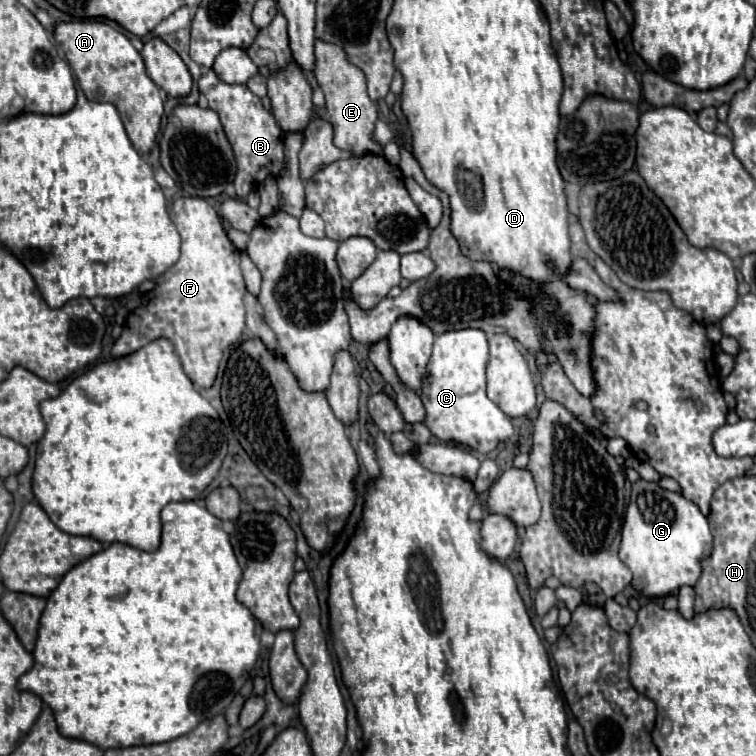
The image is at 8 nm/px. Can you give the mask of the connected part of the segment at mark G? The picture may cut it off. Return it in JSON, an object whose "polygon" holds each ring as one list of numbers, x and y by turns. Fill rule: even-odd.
{"polygon":[[638,479,632,483,630,503,622,525,620,559,632,571,632,587,648,597,666,597,682,585,696,585,702,573,702,559,712,551,708,519,696,503,662,489,658,483]]}

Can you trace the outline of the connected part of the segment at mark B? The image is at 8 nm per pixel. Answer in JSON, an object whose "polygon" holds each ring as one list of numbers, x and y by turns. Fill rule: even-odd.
{"polygon":[[210,69,206,75,198,79,200,93,208,99,208,107,220,115,224,133,234,149,236,159,236,177,234,187,238,197,246,197,250,191,256,189,266,177,278,175,284,163,284,133,272,113,264,109,258,95,254,95,246,85,228,85,218,79,218,75]]}

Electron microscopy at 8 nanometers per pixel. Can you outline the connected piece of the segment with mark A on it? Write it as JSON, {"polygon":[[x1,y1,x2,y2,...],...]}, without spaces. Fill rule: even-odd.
{"polygon":[[88,19,88,21,56,23,54,39,56,45,64,51,64,57,70,63,74,75,78,71,76,79,84,95,90,101,110,101,118,109,118,113,122,113,122,121,126,125,126,133,132,145,140,153,148,153,160,129,164,101,154,81,146,77,142,57,132,47,128,37,118,29,114,29,112,25,108,25,106,21]]}

